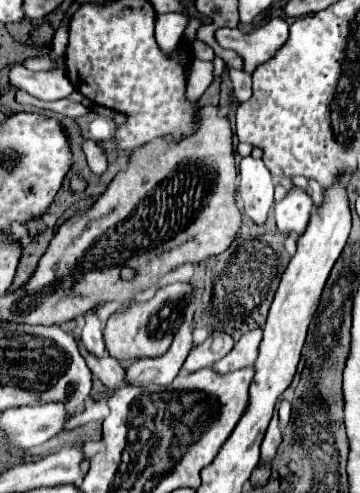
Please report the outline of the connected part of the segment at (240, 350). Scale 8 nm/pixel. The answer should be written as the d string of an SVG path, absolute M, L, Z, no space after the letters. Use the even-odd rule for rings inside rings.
M260 328L246 332L234 344L234 348L222 360L218 360L212 368L218 370L218 372L232 372L232 370L238 370L238 368L244 368L244 366L254 366L256 356L258 356L258 348L260 348L260 340L262 340Z

